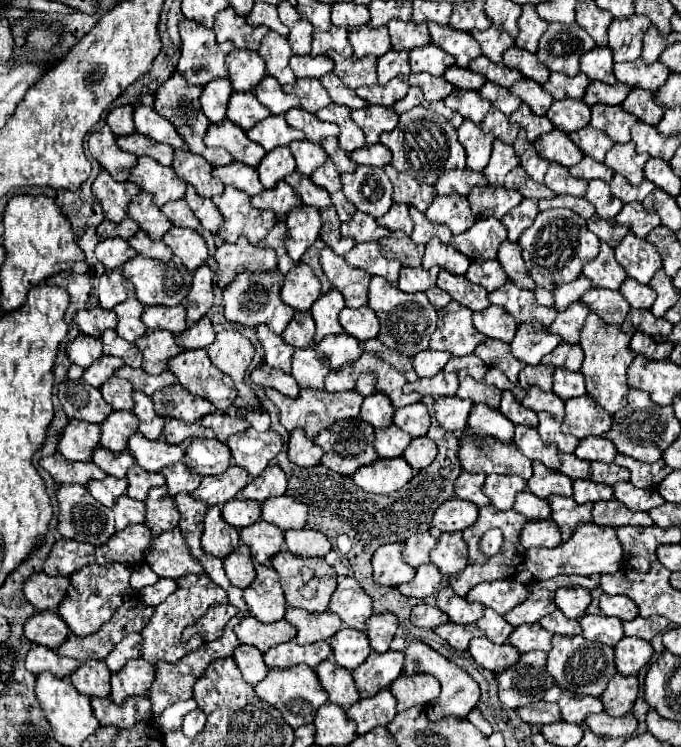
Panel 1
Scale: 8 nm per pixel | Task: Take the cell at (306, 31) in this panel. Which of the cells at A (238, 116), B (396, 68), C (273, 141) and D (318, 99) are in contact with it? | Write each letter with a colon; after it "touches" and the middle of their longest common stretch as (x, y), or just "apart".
A: apart
B: apart
C: apart
D: apart

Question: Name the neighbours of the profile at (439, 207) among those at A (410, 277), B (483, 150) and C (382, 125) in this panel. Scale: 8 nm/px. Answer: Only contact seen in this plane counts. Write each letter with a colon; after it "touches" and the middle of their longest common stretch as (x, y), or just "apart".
A: apart
B: apart
C: apart

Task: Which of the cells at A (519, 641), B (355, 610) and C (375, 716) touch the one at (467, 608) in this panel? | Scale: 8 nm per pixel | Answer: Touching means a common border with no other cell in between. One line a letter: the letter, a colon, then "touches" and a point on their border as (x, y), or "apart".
A: apart
B: apart
C: apart

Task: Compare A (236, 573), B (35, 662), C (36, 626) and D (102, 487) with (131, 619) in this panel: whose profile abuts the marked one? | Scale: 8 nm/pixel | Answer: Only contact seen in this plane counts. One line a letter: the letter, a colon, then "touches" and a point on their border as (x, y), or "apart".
A: apart
B: touches (66, 656)
C: touches (63, 642)
D: apart

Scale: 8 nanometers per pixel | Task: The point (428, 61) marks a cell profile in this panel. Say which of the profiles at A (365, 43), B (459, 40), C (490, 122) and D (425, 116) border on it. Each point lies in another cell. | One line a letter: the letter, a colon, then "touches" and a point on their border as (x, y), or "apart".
A: apart
B: touches (444, 51)
C: apart
D: apart

